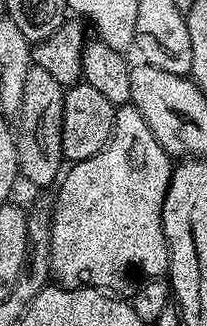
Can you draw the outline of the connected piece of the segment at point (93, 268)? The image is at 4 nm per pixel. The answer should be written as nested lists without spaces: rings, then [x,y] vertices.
[[[132,103],[116,107],[115,128],[111,132],[110,142],[97,154],[93,154],[93,158],[74,161],[66,169],[65,175],[58,185],[59,193],[55,196],[51,214],[51,276],[54,279],[59,279],[56,281],[65,288],[98,288],[111,294],[123,294],[127,287],[130,289],[142,280],[154,280],[162,277],[168,271],[171,262],[167,239],[163,233],[163,203],[172,171],[172,157],[157,142],[157,138],[153,138],[153,130],[149,130],[149,122],[145,122],[145,118],[141,118],[141,110],[137,110]]]

